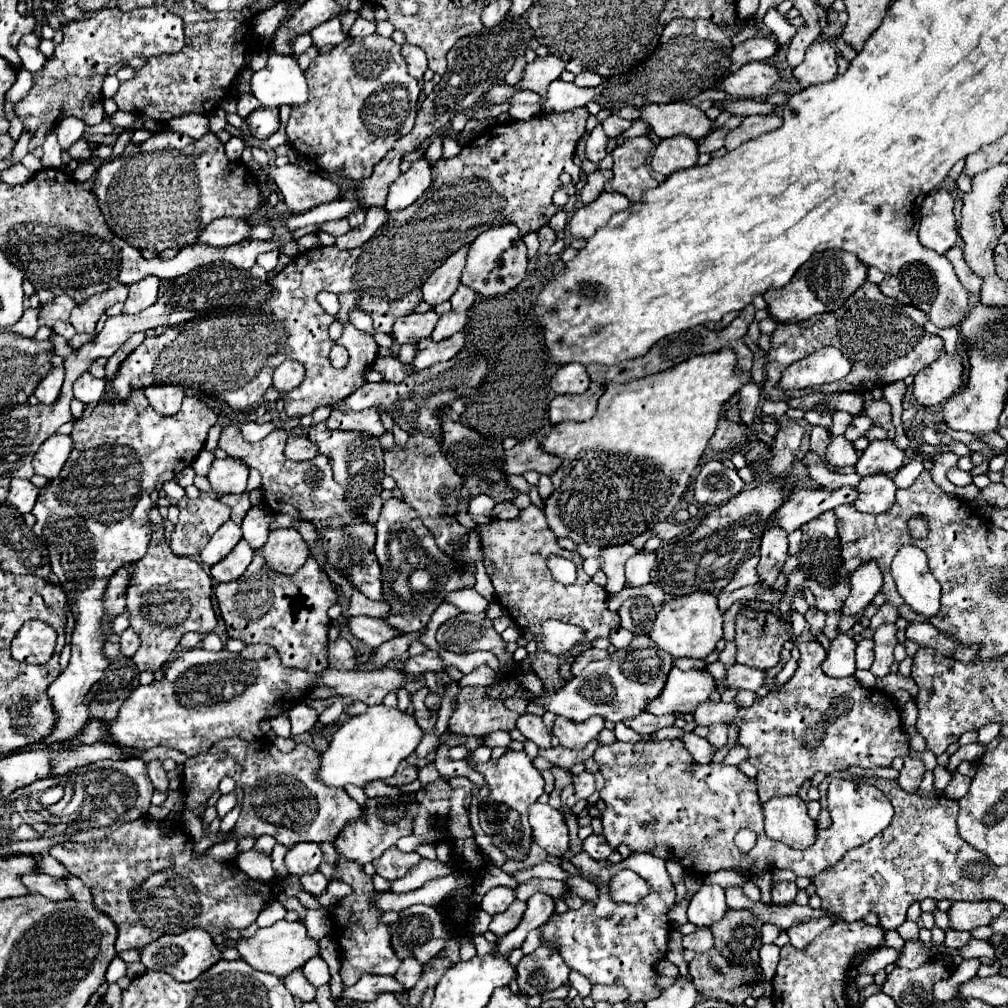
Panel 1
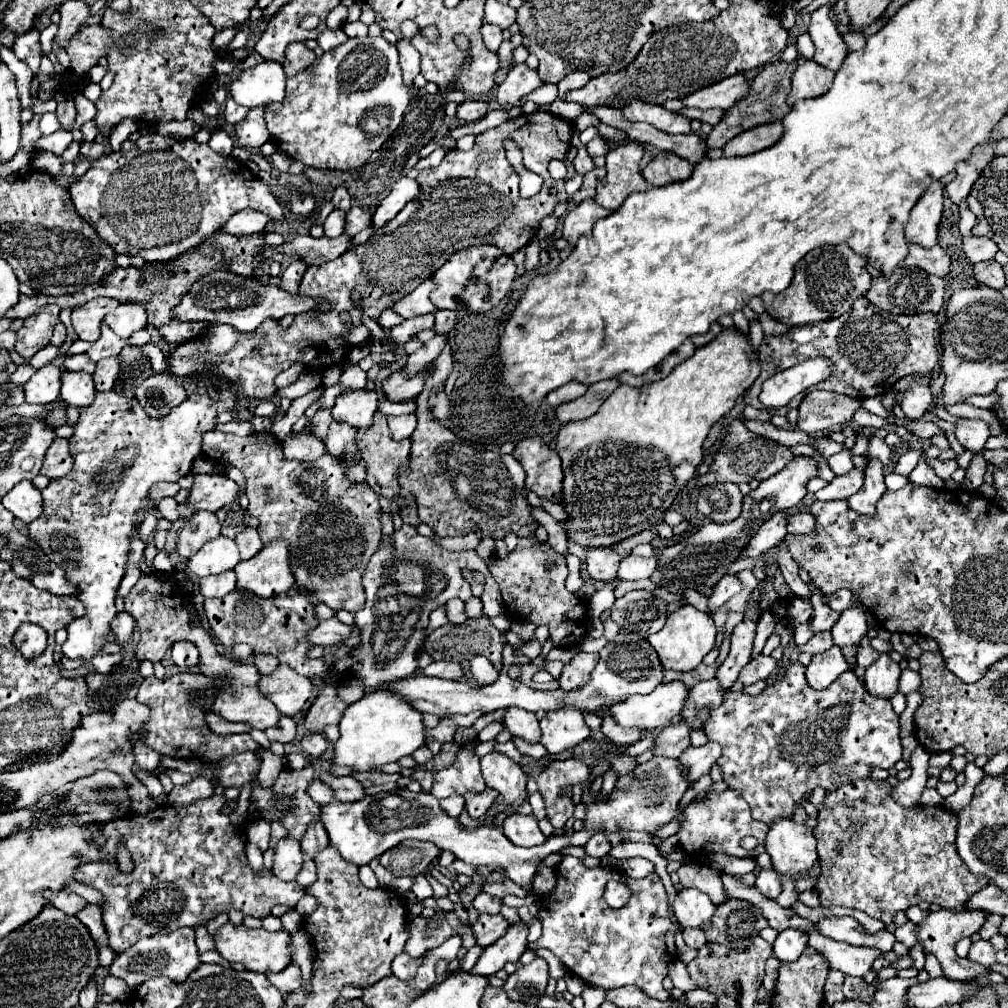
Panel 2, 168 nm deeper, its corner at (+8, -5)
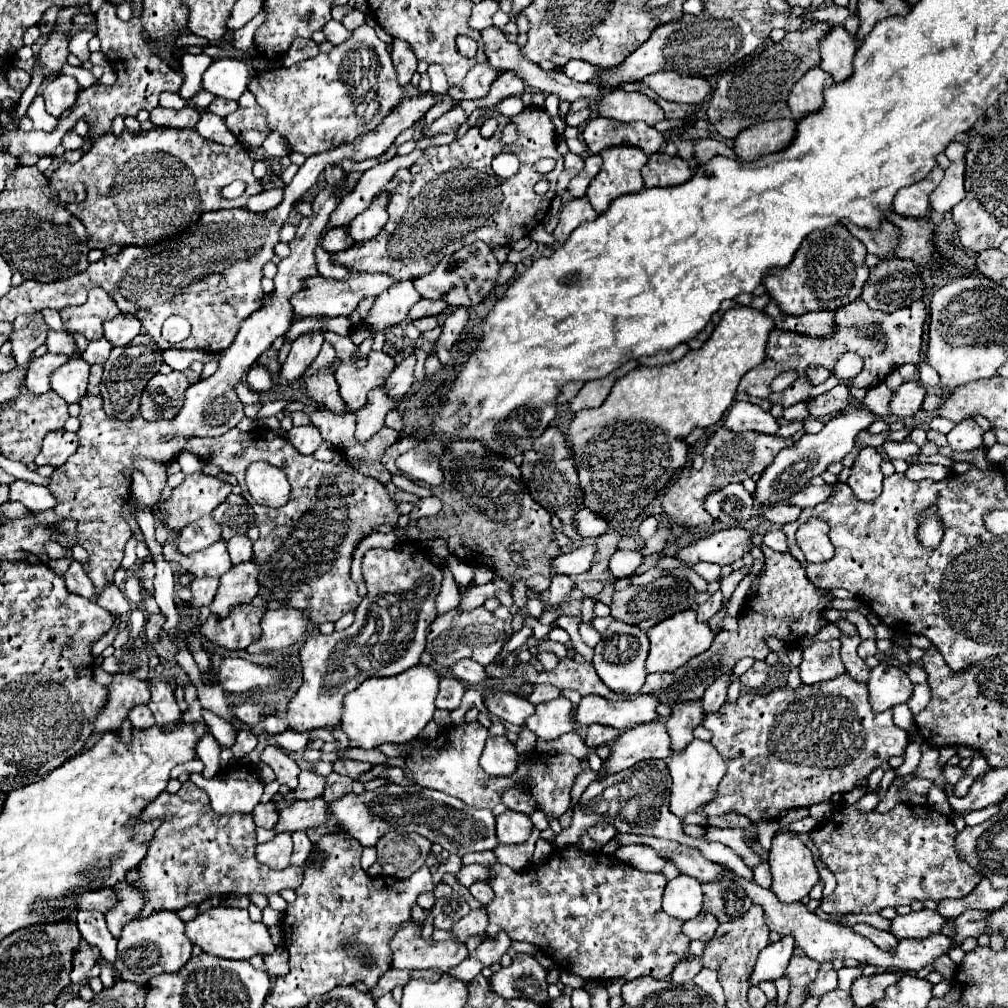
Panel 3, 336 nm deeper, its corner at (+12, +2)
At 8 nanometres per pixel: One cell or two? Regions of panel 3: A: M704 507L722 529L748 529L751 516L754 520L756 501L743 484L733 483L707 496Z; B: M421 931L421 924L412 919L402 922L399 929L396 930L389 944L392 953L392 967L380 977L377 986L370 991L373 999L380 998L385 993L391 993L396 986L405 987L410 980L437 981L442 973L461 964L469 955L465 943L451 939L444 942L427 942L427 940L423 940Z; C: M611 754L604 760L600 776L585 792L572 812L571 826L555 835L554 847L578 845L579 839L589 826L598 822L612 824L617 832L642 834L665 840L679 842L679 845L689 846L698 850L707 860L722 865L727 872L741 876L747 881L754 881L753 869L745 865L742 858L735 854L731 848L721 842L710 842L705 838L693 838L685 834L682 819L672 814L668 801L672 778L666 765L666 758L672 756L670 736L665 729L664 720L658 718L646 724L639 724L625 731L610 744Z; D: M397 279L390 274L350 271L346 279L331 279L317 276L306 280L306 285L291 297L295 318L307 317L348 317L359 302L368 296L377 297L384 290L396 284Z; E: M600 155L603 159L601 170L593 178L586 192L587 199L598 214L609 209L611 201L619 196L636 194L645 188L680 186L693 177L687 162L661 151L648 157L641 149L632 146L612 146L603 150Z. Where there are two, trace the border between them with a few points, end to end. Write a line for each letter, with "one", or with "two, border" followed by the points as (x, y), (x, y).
A: one
B: two, border (392, 967), (408, 969), (437, 968), (441, 973)
C: two, border (664, 760), (656, 758), (639, 761), (622, 772), (598, 779)
D: one
E: two, border (648, 157), (640, 170), (643, 184), (646, 187)

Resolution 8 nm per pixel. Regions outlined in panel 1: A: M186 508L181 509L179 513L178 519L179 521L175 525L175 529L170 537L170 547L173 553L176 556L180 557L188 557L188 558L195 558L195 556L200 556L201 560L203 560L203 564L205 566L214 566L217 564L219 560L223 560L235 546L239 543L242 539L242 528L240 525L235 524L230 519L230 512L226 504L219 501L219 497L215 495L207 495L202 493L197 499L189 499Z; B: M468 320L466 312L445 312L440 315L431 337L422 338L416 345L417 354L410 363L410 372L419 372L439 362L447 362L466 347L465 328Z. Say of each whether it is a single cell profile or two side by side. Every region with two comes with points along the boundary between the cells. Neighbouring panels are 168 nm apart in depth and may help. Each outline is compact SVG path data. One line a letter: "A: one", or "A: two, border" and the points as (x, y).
A: two, border (230, 519), (225, 521), (210, 536), (200, 550), (200, 555)
B: two, border (461, 331), (457, 331), (441, 341), (435, 341), (429, 337)

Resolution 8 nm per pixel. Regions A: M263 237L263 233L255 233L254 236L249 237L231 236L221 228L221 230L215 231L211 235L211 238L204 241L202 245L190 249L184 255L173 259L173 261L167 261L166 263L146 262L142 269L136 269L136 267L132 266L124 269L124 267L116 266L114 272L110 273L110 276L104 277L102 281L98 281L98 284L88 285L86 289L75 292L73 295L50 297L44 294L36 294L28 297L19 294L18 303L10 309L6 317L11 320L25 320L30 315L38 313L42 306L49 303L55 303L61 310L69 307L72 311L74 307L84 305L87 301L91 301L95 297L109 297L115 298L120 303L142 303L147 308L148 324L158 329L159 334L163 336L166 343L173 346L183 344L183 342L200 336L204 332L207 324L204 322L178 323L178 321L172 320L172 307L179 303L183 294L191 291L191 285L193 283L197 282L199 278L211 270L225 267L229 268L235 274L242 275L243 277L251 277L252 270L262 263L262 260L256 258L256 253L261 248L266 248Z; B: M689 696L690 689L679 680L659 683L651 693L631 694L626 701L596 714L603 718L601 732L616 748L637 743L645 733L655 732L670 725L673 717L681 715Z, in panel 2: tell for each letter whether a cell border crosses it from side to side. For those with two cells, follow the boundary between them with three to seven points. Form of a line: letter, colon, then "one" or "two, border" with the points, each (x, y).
A: one
B: two, border (601, 717), (608, 713), (622, 726), (635, 726), (645, 732)

